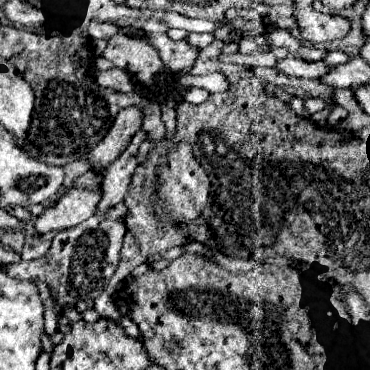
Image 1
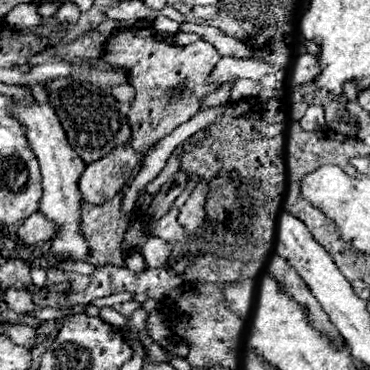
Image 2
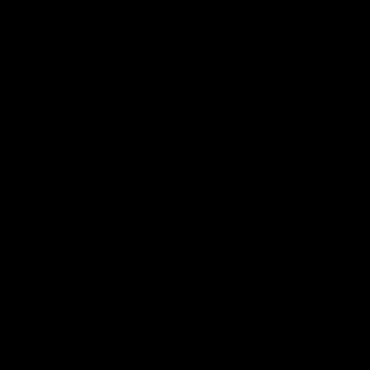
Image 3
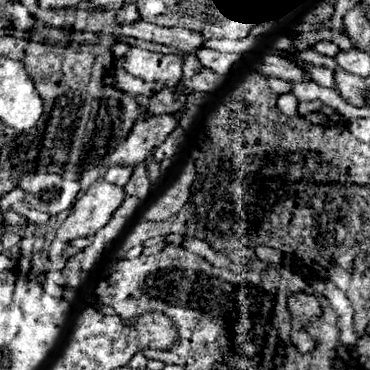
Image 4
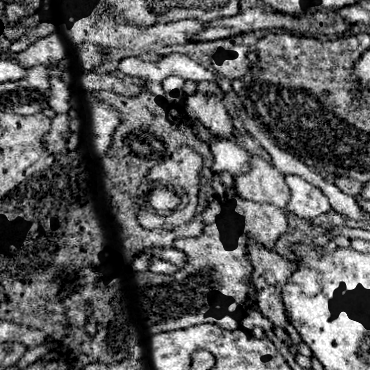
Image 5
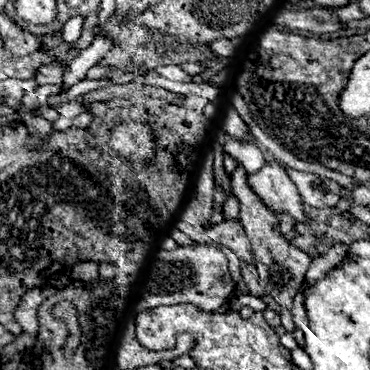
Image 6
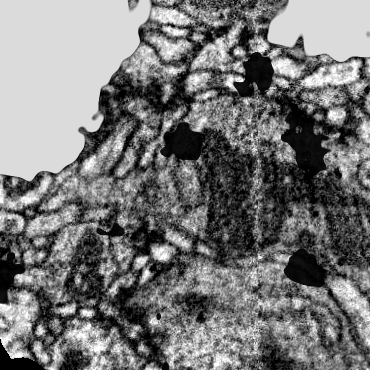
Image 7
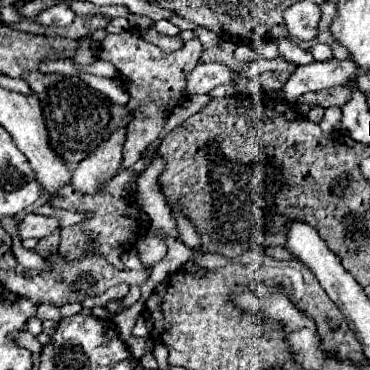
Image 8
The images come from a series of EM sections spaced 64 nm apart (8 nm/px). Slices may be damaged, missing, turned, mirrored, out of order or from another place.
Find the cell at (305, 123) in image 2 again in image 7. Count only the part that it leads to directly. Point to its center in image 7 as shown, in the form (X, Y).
(337, 117)

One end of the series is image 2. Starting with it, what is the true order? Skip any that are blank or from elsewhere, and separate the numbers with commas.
2, 8, 7, 1, 4, 6, 5

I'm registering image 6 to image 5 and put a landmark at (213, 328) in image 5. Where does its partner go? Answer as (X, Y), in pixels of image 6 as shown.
(198, 308)

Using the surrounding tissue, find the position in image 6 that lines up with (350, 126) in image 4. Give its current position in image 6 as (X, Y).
(7, 130)

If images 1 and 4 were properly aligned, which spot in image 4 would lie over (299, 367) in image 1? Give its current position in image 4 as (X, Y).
(292, 361)

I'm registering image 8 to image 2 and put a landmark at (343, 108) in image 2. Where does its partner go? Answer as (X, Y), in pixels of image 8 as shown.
(360, 110)

